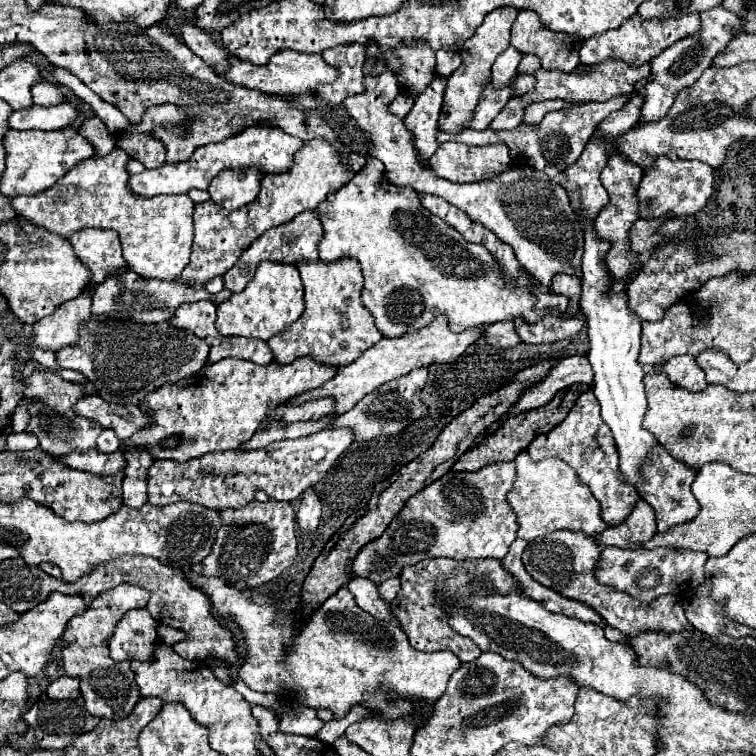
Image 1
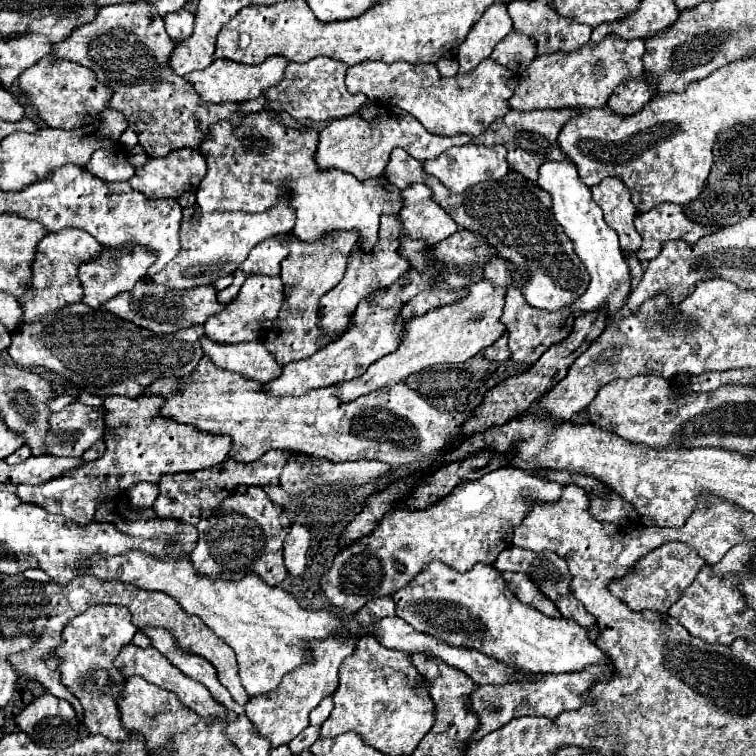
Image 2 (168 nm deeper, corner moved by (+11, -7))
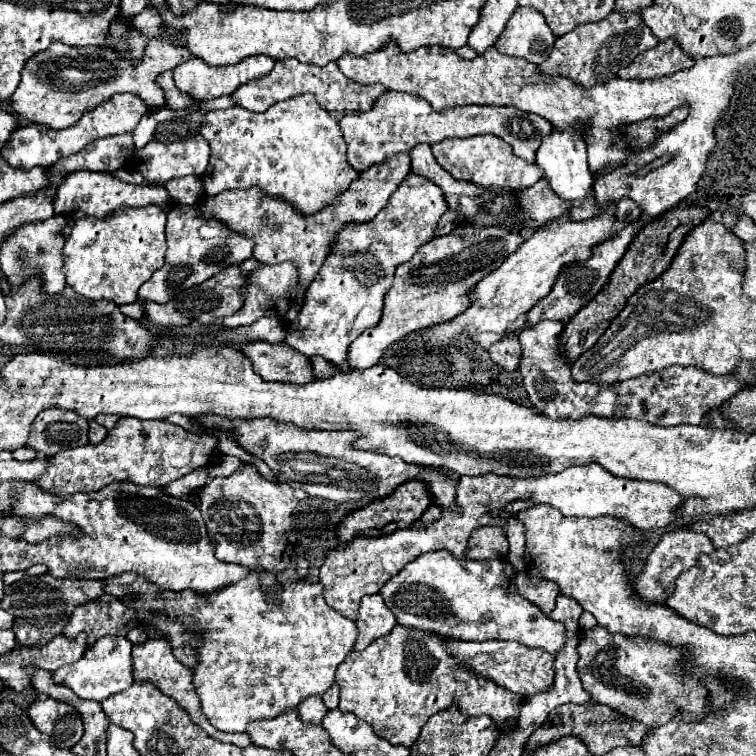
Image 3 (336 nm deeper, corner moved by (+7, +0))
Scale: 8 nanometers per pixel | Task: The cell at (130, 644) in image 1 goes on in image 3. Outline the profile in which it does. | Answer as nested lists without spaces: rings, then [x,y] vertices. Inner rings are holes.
[[[146,640],[142,644],[134,644],[132,648],[132,664],[134,664],[134,680],[140,682],[140,680],[148,680],[152,684],[156,684],[160,690],[164,690],[168,696],[172,696],[174,700],[178,700],[178,704],[182,708],[186,708],[186,712],[190,712],[192,720],[206,732],[210,734],[214,740],[220,740],[220,742],[230,742],[230,744],[236,744],[240,748],[246,748],[252,744],[248,732],[242,732],[242,734],[224,734],[220,730],[216,730],[208,720],[206,716],[202,714],[202,708],[200,708],[200,698],[194,690],[194,684],[192,684],[192,670],[186,668],[184,664],[180,664],[174,654],[172,654],[172,648],[170,648],[170,642],[168,640]]]

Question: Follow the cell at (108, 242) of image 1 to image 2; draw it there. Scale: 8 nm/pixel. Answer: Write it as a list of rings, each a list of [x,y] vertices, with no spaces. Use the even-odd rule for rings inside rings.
[[[66,227],[64,231],[58,233],[46,233],[36,247],[36,261],[32,261],[32,291],[28,291],[24,299],[18,299],[24,311],[24,321],[36,321],[48,311],[56,311],[70,303],[78,303],[82,299],[78,267],[82,263],[96,259],[100,251],[102,245],[86,231],[80,231],[78,227]]]

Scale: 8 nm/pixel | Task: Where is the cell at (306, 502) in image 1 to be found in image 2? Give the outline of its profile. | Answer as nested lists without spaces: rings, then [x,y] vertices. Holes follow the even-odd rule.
[[[292,525],[284,541],[284,563],[290,575],[300,577],[306,569],[306,551],[310,545],[310,533],[304,525]]]

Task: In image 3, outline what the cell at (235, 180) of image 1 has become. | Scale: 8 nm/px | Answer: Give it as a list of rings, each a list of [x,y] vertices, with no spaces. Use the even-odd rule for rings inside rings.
[[[312,94],[284,100],[260,114],[240,106],[212,110],[204,116],[200,136],[210,144],[210,164],[202,176],[208,196],[256,186],[290,204],[298,214],[312,216],[338,202],[360,176],[346,160],[346,142],[338,122],[316,104]]]

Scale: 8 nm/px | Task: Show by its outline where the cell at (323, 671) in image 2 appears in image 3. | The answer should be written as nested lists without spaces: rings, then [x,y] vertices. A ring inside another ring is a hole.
[[[120,574],[108,578],[106,592],[116,598],[136,594],[138,598],[134,602],[134,610],[140,622],[154,624],[168,636],[172,646],[180,646],[190,640],[190,644],[198,648],[200,664],[192,670],[194,688],[200,696],[204,716],[214,728],[222,732],[246,732],[248,724],[254,720],[276,718],[286,710],[296,710],[298,704],[310,696],[322,696],[334,684],[336,668],[354,650],[358,636],[356,624],[324,602],[322,584],[308,584],[302,580],[284,584],[282,604],[272,604],[266,600],[256,574],[230,584],[210,598],[196,596],[188,590],[160,590],[136,574]]]

